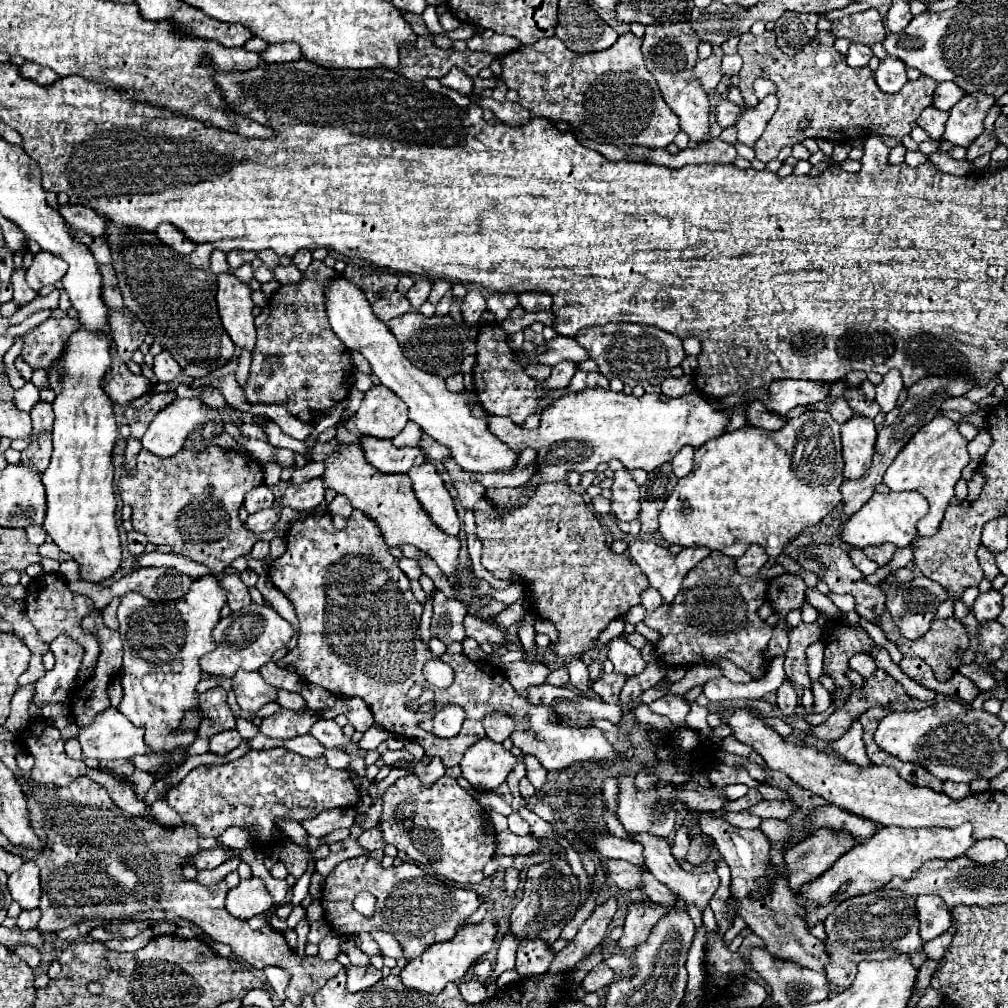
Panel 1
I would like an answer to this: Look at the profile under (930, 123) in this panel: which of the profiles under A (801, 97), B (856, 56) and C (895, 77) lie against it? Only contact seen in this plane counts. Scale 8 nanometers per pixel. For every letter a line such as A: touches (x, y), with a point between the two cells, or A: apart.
A: touches (921, 111)
B: apart
C: apart

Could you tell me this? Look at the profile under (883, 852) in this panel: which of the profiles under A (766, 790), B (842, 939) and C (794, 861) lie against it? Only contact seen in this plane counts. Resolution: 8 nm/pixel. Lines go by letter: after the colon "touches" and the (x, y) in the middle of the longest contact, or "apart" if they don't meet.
A: apart
B: touches (850, 897)
C: touches (827, 870)

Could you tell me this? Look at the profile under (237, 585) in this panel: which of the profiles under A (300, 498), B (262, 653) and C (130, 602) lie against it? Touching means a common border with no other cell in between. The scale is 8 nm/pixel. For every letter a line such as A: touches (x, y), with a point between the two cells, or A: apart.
A: apart
B: touches (241, 609)
C: touches (224, 589)

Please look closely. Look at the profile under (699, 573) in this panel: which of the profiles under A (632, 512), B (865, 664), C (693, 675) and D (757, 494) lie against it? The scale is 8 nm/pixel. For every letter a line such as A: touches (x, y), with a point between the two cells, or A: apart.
A: apart
B: apart
C: touches (700, 663)
D: touches (723, 553)

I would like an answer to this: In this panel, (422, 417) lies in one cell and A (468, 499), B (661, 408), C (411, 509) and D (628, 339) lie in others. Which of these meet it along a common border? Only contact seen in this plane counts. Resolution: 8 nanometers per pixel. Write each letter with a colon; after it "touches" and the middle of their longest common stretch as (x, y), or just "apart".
A: touches (459, 465)
B: touches (500, 439)
C: apart
D: apart

